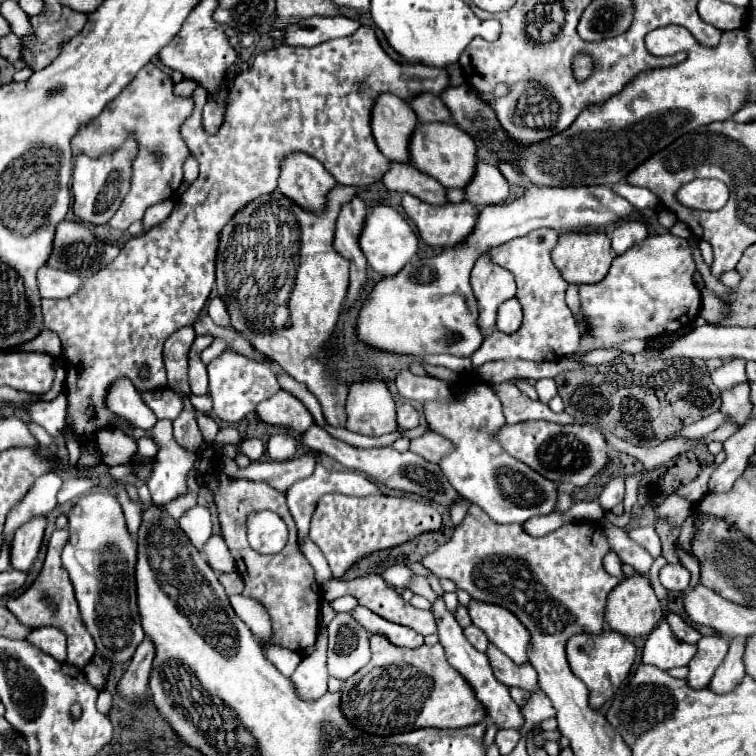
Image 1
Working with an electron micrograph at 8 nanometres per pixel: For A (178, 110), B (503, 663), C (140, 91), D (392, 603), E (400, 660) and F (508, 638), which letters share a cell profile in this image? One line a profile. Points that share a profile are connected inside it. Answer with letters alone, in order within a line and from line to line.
A C
B
D
E
F

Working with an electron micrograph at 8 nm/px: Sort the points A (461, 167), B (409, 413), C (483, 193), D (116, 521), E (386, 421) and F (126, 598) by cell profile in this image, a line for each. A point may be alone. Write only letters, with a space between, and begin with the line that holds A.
A
B
C
D F
E

